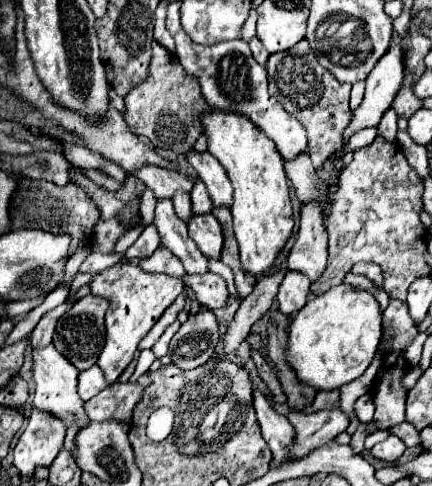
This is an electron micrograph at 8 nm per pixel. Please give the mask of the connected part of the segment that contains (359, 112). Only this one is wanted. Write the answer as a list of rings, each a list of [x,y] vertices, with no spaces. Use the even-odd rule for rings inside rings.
[[[395,37],[395,39],[391,41],[389,51],[381,57],[381,61],[375,65],[373,73],[371,73],[371,75],[367,77],[367,81],[365,81],[365,97],[363,97],[363,103],[361,103],[361,105],[359,105],[359,107],[351,113],[351,121],[349,121],[347,129],[343,131],[343,145],[341,145],[341,149],[329,157],[329,161],[333,163],[333,169],[335,169],[335,171],[341,171],[341,169],[343,169],[341,153],[343,153],[343,149],[349,145],[351,135],[355,135],[355,133],[357,133],[357,131],[361,131],[361,129],[367,129],[367,127],[375,127],[375,125],[379,125],[379,121],[381,121],[383,113],[391,107],[391,101],[393,101],[395,93],[399,91],[401,81],[403,81],[403,61],[401,61],[399,37]]]

